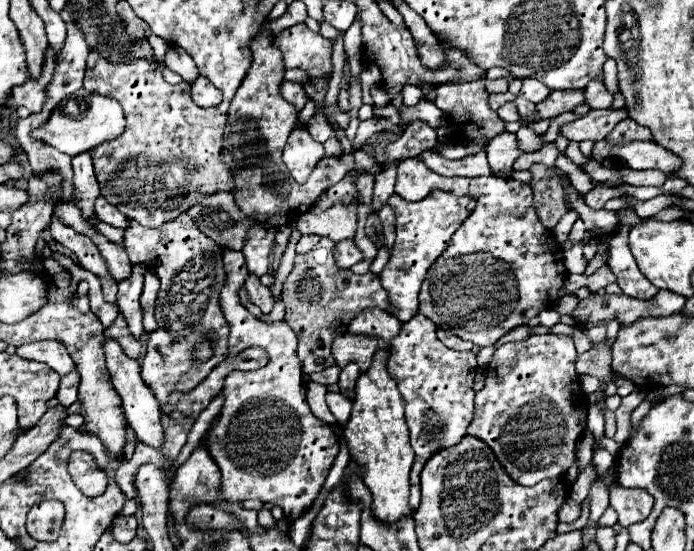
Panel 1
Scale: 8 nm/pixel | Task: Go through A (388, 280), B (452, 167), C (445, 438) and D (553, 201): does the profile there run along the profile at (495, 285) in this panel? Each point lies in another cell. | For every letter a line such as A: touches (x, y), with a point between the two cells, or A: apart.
A: touches (450, 238)
B: touches (450, 176)
C: touches (428, 319)
D: touches (535, 211)

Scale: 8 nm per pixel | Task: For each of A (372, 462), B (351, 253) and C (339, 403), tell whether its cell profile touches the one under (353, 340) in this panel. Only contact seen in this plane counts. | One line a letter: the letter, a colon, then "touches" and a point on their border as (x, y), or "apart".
A: touches (372, 357)
B: apart
C: apart

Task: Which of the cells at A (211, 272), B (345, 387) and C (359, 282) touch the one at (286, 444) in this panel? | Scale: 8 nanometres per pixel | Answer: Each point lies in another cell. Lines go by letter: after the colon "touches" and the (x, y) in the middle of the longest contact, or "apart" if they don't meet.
A: touches (221, 289)
B: apart
C: touches (297, 344)

